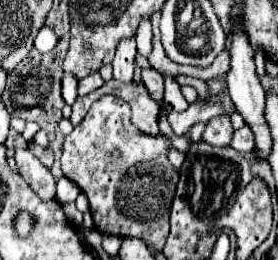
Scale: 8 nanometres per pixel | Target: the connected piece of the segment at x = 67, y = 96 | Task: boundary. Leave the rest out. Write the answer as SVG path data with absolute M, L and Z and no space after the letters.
M64 73L62 75L62 99L66 105L72 105L76 101L76 95L78 95L78 79L72 77L70 73Z

